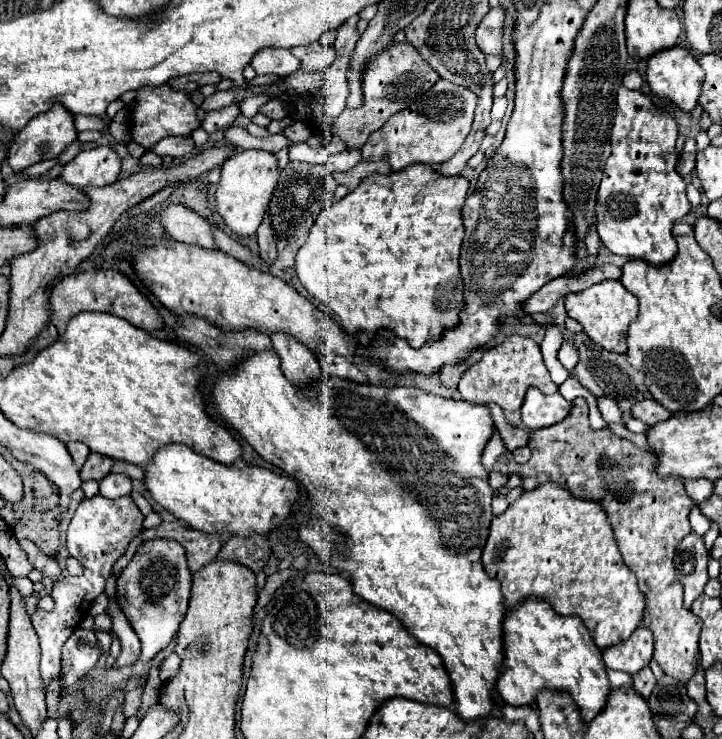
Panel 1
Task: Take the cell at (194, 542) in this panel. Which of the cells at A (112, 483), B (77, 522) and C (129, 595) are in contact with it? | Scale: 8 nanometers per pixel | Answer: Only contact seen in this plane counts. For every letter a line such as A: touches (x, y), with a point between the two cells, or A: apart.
A: apart
B: touches (125, 549)
C: touches (163, 538)

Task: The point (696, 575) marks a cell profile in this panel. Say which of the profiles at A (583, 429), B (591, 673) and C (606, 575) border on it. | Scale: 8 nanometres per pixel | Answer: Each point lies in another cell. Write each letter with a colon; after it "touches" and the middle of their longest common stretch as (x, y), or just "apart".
A: touches (676, 574)
B: apart
C: apart

